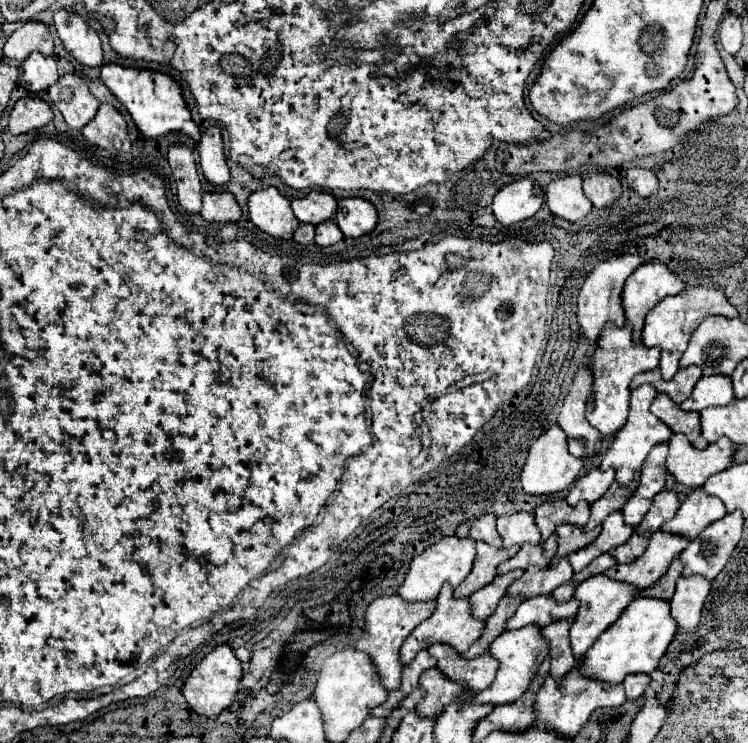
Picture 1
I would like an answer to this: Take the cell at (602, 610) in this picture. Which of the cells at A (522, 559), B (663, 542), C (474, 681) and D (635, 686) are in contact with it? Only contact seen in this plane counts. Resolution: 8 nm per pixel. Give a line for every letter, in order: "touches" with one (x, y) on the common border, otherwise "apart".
A: apart
B: touches (621, 581)
C: apart
D: apart

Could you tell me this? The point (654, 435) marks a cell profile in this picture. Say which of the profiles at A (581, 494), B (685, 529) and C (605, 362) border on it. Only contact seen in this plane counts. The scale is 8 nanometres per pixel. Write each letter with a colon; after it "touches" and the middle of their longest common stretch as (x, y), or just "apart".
A: touches (608, 468)
B: apart
C: touches (626, 417)

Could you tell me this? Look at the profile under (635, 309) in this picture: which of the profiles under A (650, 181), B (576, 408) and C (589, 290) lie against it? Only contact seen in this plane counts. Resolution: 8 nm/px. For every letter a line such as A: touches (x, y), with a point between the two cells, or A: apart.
A: apart
B: apart
C: touches (622, 291)

